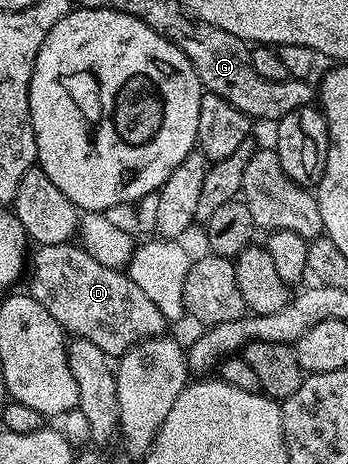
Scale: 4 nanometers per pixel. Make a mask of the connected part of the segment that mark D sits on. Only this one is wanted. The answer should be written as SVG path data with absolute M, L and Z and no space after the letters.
M77 243L37 245L28 260L28 280L29 276L28 295L60 322L63 332L88 338L112 358L121 356L139 340L167 331L164 314L125 271L102 266Z

